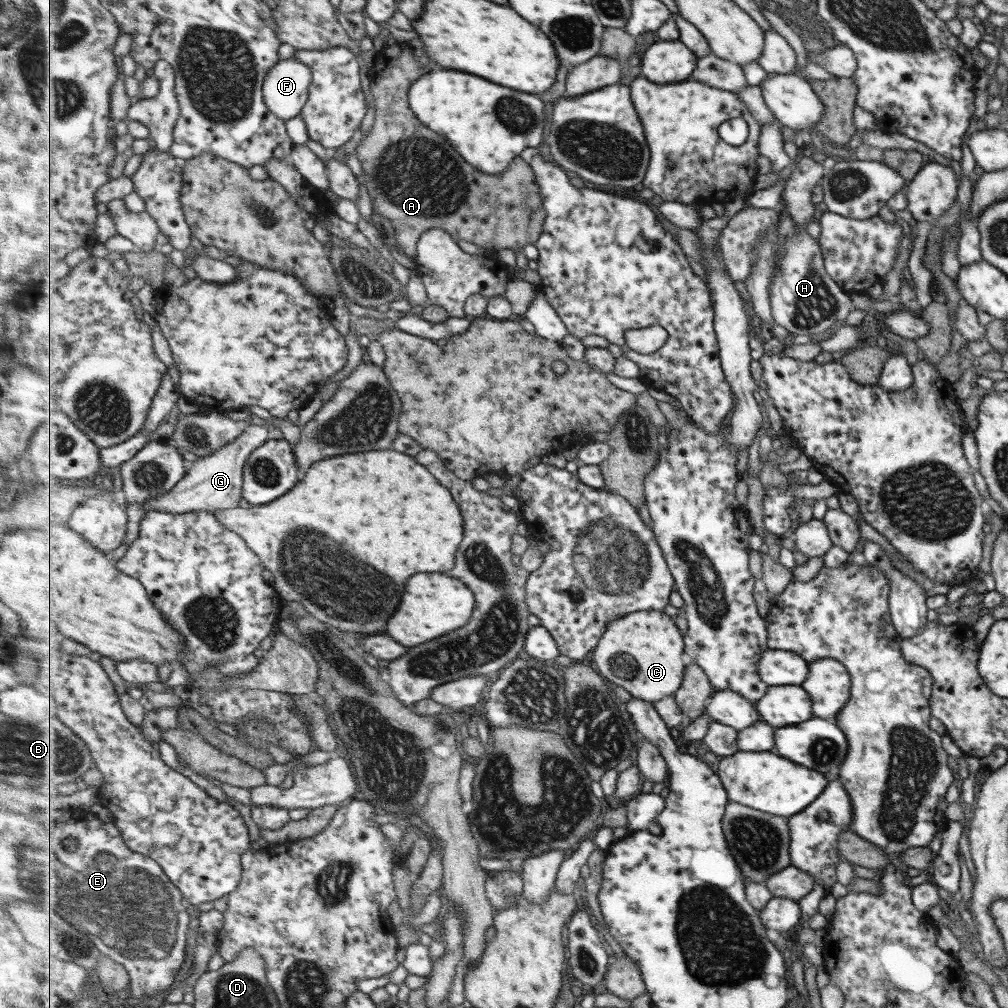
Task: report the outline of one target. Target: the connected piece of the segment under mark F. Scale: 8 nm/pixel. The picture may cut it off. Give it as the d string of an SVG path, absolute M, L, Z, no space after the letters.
M294 55L279 60L264 82L267 108L284 121L300 116L308 101L312 80L312 70Z

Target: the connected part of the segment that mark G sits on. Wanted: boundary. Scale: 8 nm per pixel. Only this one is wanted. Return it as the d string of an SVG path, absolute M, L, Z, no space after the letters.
M249 425L243 434L227 443L222 449L200 459L191 465L183 481L175 489L161 496L149 499L144 508L149 511L163 510L173 513L187 513L200 510L216 511L239 507L239 500L244 498L244 470L249 457L269 440L267 427Z

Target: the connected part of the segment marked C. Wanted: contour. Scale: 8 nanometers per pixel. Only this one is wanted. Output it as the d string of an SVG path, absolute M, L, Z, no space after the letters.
M640 610L608 626L593 650L592 660L605 678L623 686L632 697L655 704L682 689L689 667L685 637L667 614L660 610Z

